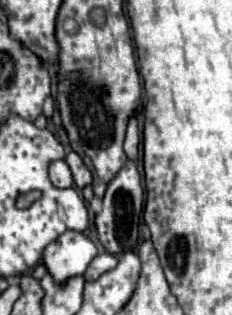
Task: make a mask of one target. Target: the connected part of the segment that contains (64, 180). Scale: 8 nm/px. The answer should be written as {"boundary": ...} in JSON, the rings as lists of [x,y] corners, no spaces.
{"boundary":[[[55,160],[49,166],[49,178],[57,188],[71,188],[73,186],[73,176],[65,160]]]}

